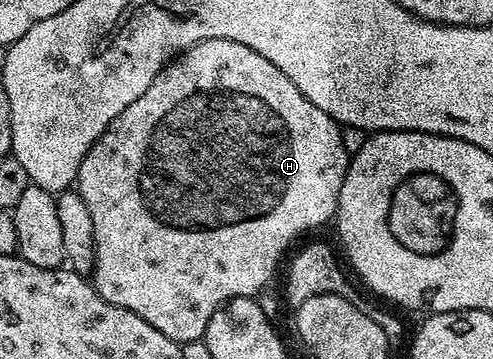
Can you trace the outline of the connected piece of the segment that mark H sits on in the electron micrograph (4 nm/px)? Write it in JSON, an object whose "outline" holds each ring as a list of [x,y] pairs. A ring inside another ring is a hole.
{"outline":[[[206,39],[169,61],[162,72],[156,76],[154,83],[150,83],[150,87],[146,87],[146,91],[142,91],[142,95],[138,95],[138,99],[134,99],[134,103],[130,103],[130,107],[126,107],[126,111],[122,111],[122,115],[118,115],[118,119],[114,119],[114,123],[110,123],[110,127],[106,127],[104,134],[92,144],[90,151],[82,159],[80,170],[76,176],[80,198],[86,203],[86,207],[90,210],[90,219],[94,222],[96,266],[92,268],[90,280],[96,286],[98,295],[102,295],[102,299],[106,299],[106,303],[114,303],[114,307],[122,307],[126,311],[134,311],[134,315],[142,315],[142,319],[146,319],[146,323],[150,323],[150,327],[158,327],[158,331],[162,331],[162,335],[166,335],[166,339],[174,339],[181,343],[201,340],[214,311],[218,311],[220,305],[225,305],[227,301],[235,297],[255,298],[260,289],[273,280],[271,277],[275,275],[276,268],[280,265],[280,256],[287,251],[288,244],[295,237],[300,237],[303,233],[308,233],[311,229],[326,224],[327,221],[329,224],[335,218],[336,205],[340,202],[342,183],[346,179],[350,160],[350,154],[346,151],[346,147],[342,147],[340,131],[341,126],[338,122],[330,115],[326,115],[326,111],[318,111],[318,107],[314,107],[314,103],[310,103],[310,99],[306,99],[306,95],[302,95],[302,91],[298,91],[298,87],[294,87],[294,83],[290,83],[290,79],[286,79],[286,75],[282,75],[282,71],[278,71],[278,67],[274,67],[274,63],[270,63],[270,59],[258,55],[258,51],[254,51],[250,47],[242,47],[242,43],[234,43],[230,39]]]}

